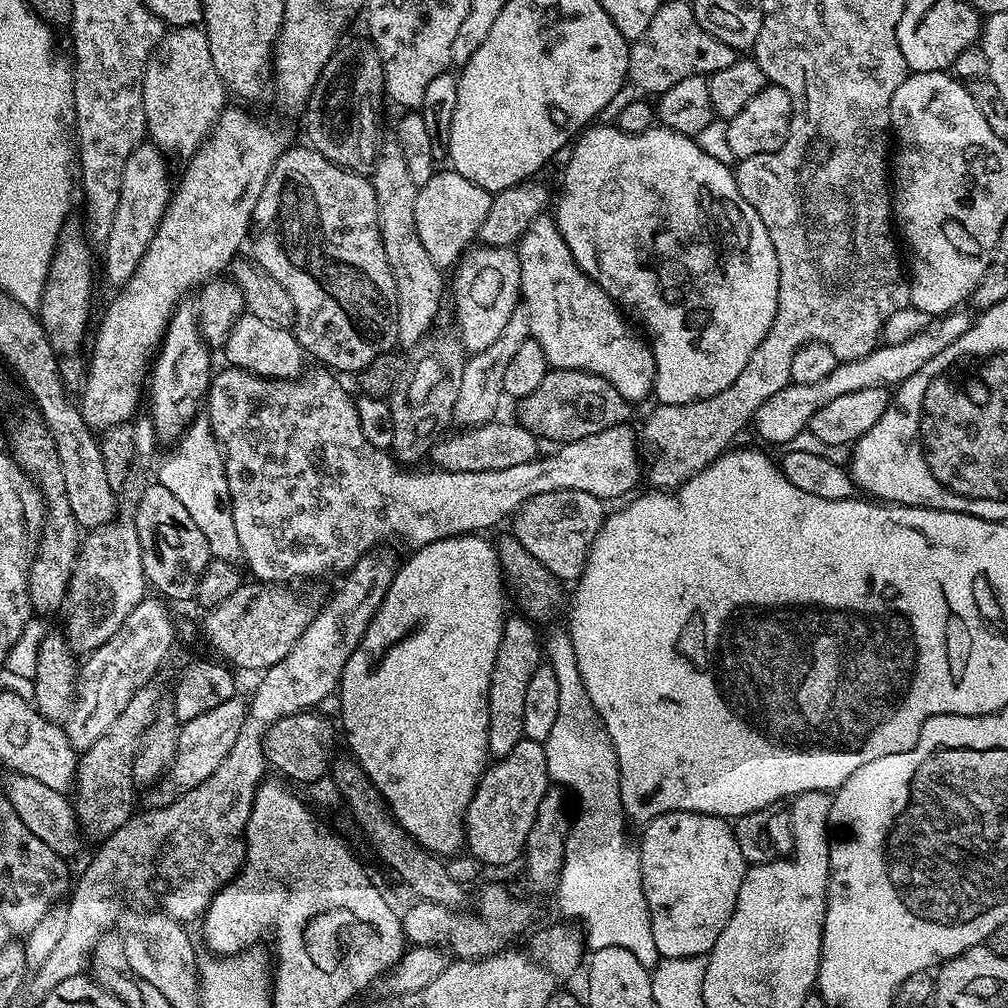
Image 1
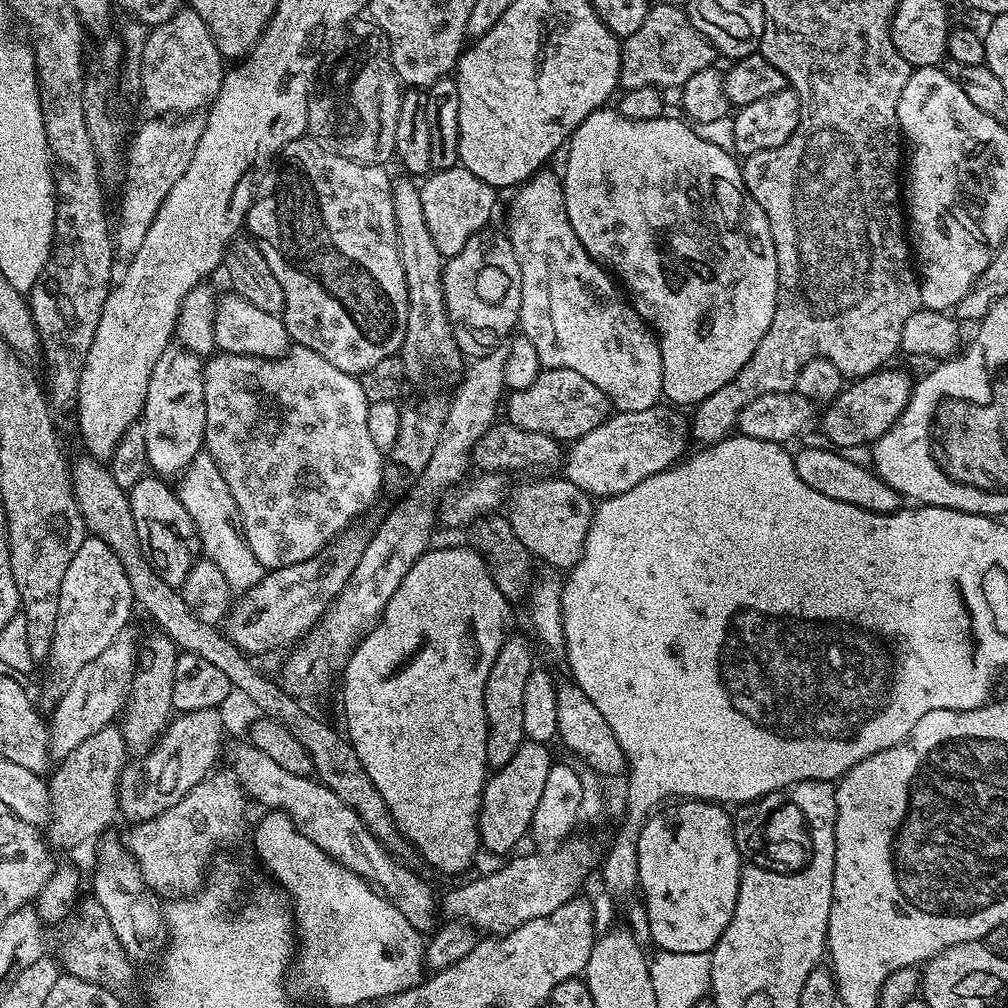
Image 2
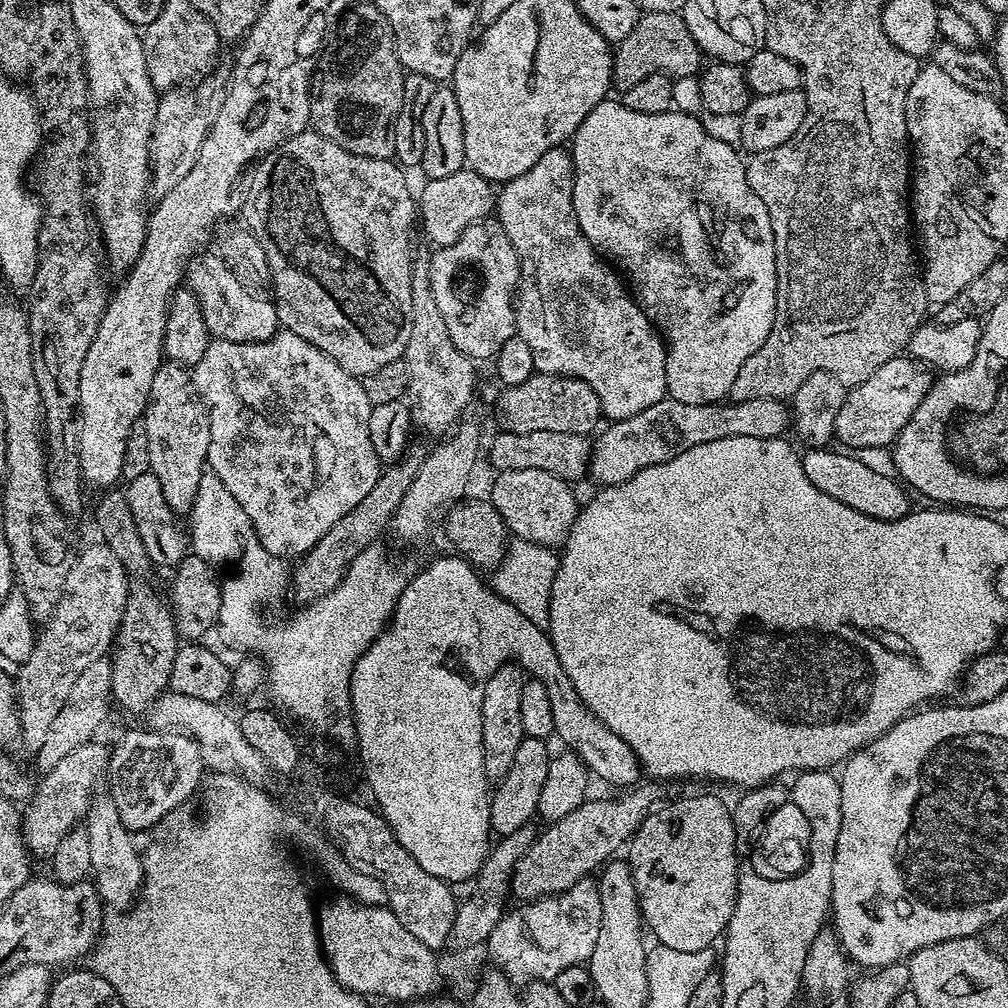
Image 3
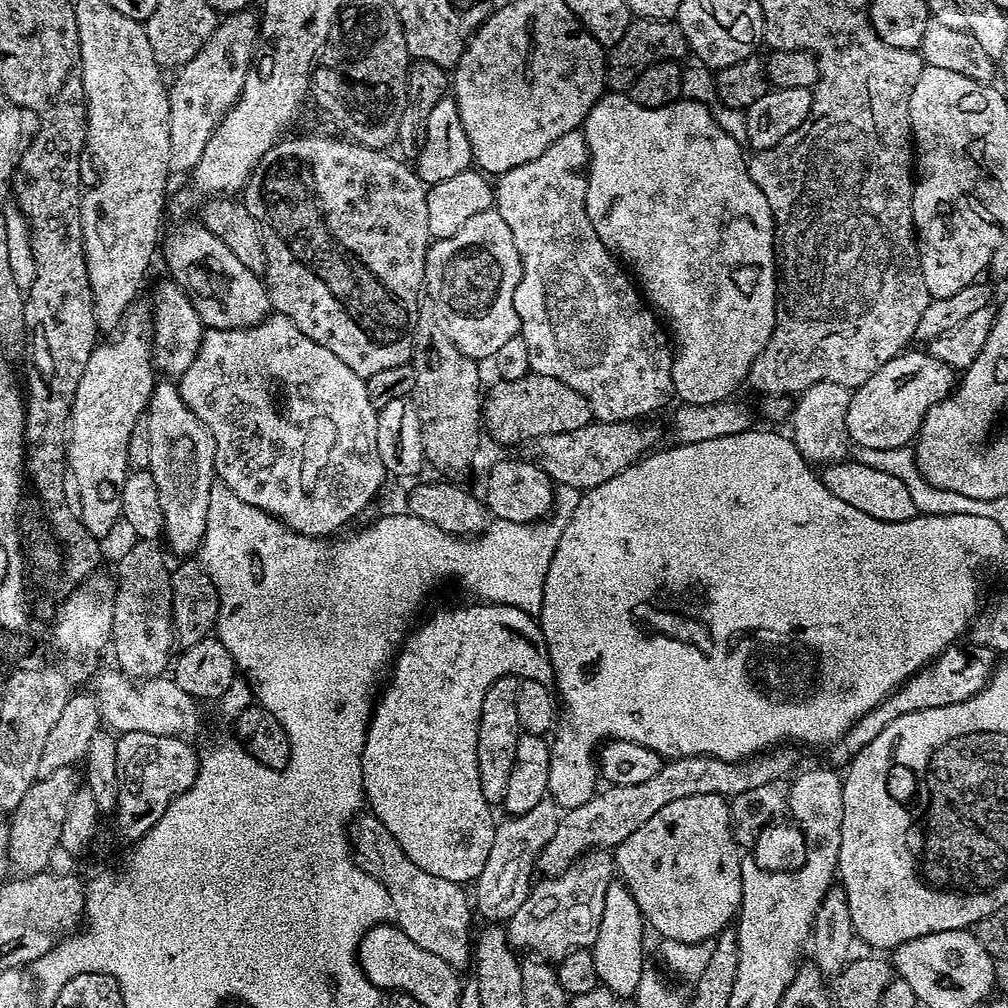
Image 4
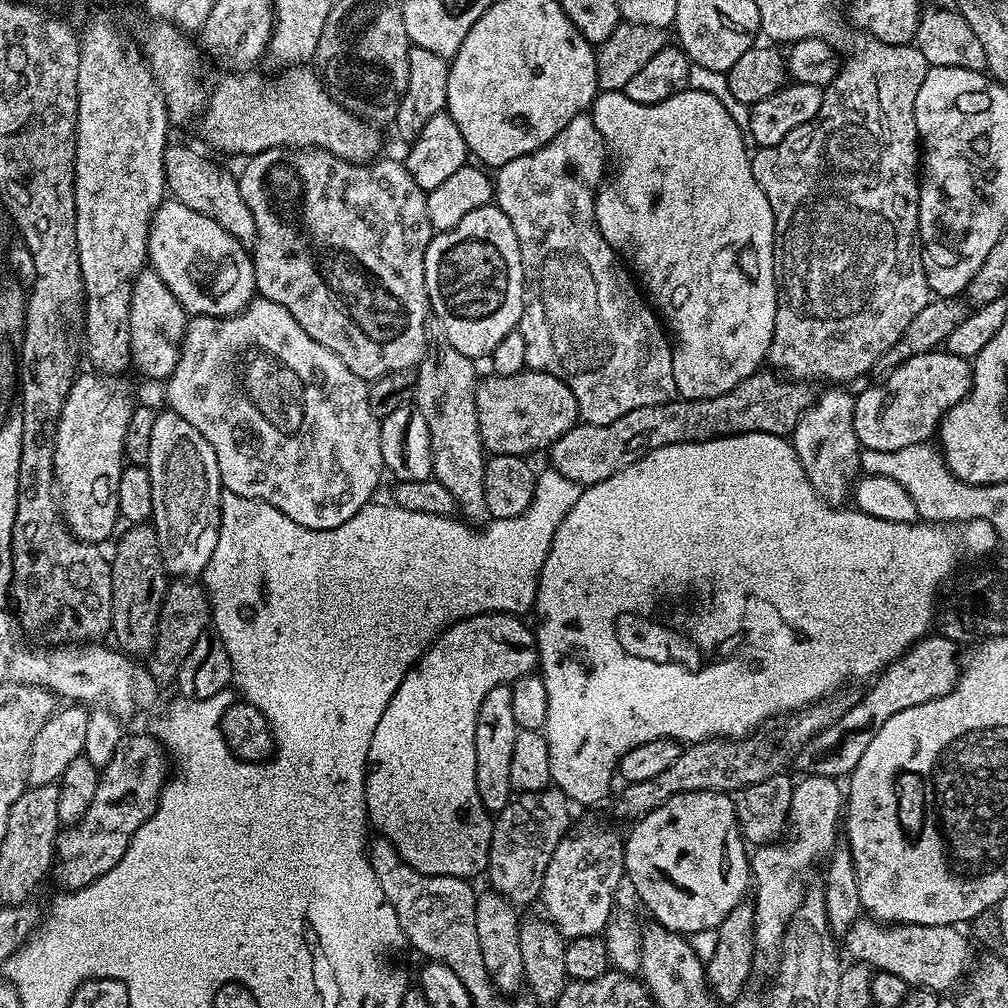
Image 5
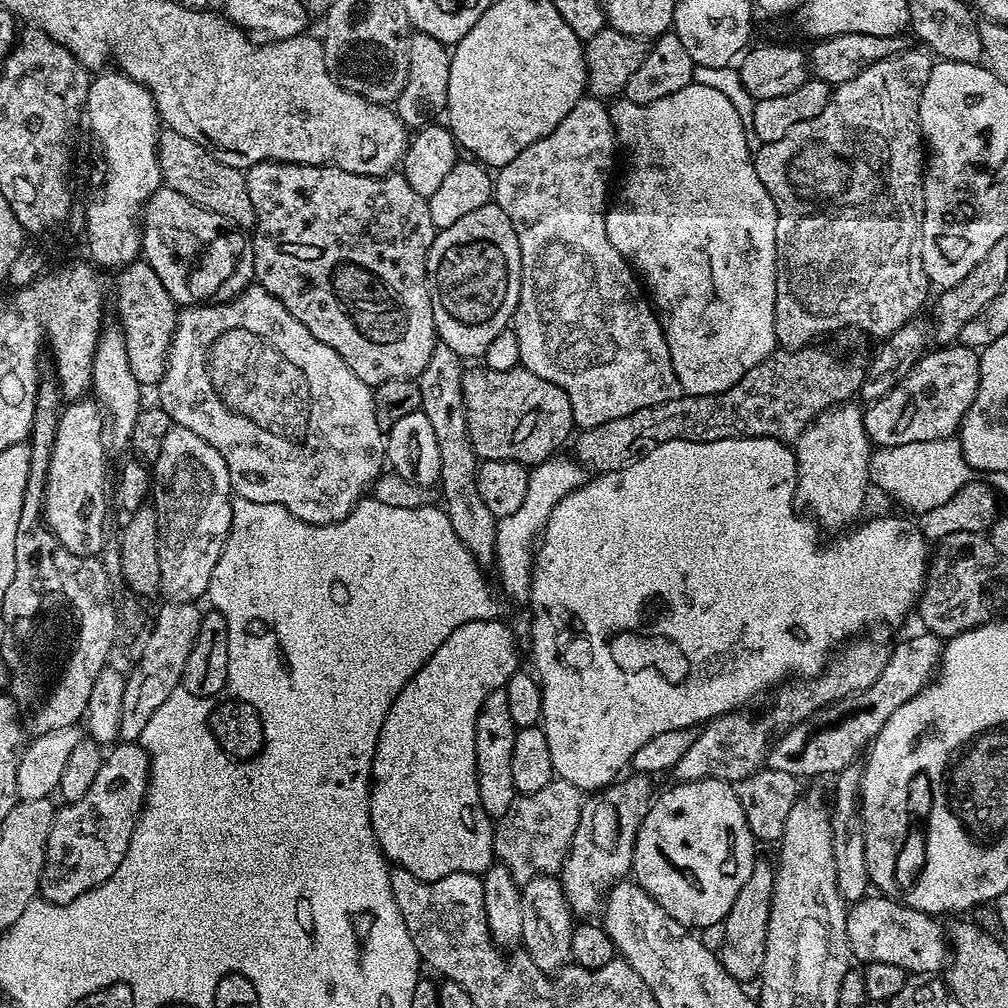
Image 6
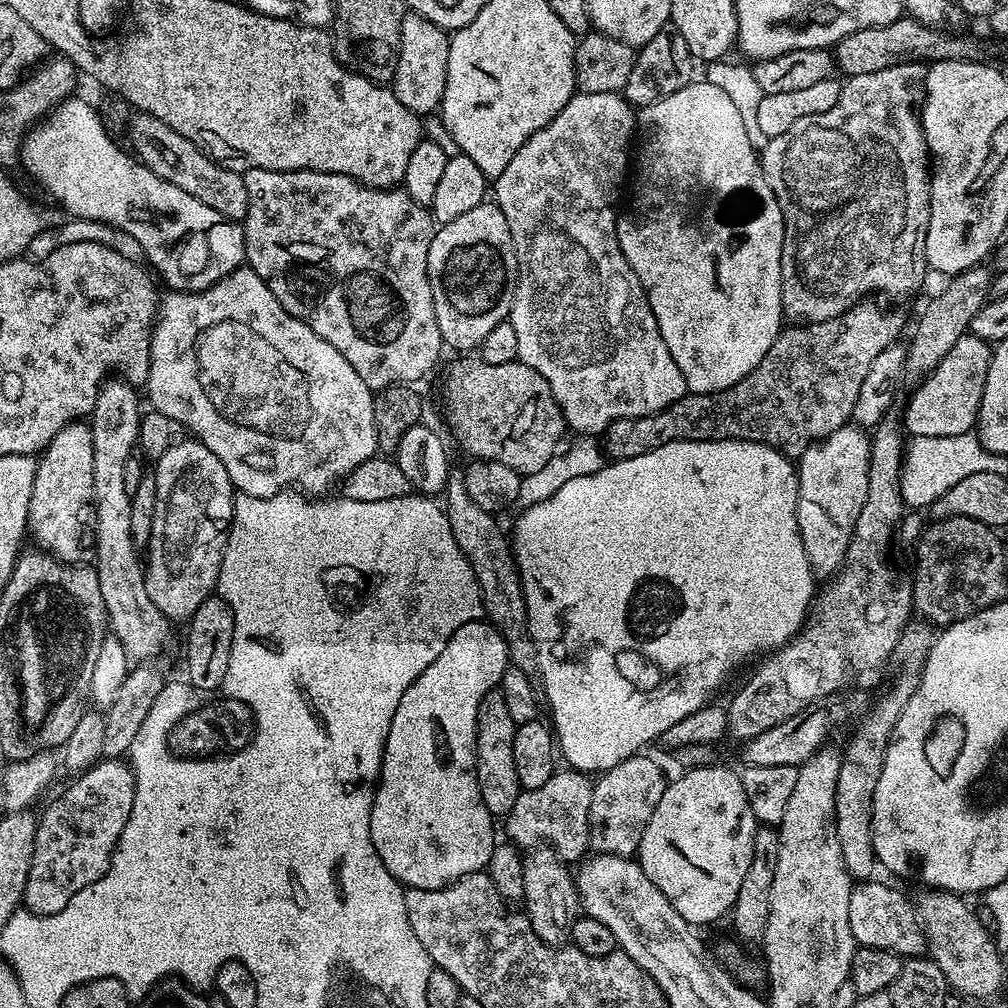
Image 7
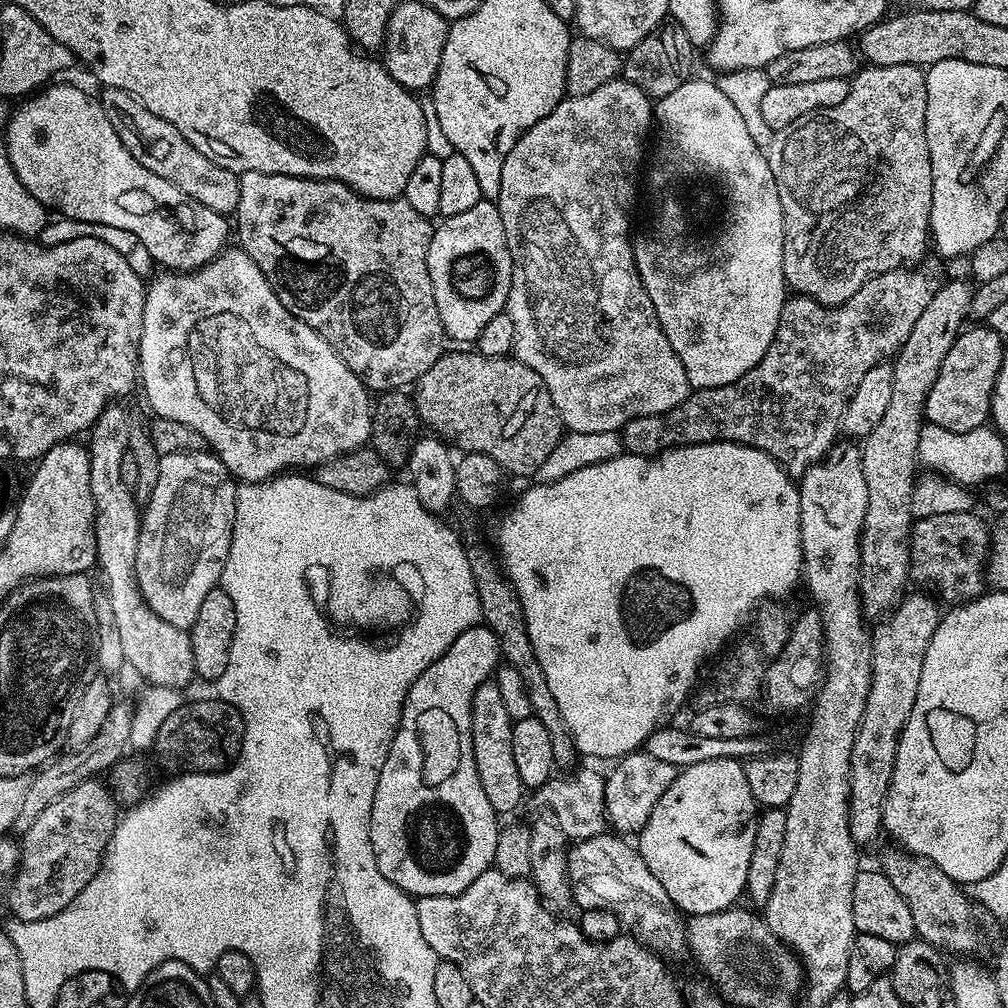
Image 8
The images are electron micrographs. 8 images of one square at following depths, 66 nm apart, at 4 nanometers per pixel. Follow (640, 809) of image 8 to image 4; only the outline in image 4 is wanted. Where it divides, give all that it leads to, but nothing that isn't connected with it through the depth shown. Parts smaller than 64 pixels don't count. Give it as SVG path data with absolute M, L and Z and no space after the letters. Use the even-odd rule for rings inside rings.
M608 850L585 852L575 864L557 876L533 883L526 902L506 922L508 941L516 950L533 948L533 953L559 962L576 948L591 949L598 936L607 887L614 881L614 856Z

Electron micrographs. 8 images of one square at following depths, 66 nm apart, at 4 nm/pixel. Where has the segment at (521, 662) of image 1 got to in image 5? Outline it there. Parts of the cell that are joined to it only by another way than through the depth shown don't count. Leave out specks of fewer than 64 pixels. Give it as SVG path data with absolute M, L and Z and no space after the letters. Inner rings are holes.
M511 684L494 686L494 690L490 690L486 698L482 698L482 706L478 706L478 722L474 730L476 781L482 806L490 814L501 812L514 792L510 782L510 758L514 758L514 738L518 729L510 703L511 689Z

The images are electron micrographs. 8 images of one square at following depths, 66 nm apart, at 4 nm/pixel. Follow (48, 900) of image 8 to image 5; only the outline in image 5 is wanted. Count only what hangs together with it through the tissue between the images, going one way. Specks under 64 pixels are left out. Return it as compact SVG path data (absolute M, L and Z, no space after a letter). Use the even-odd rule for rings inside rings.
M125 735L118 750L114 750L114 758L100 772L98 790L86 814L75 824L67 825L56 837L54 877L64 887L61 889L90 886L90 882L118 866L138 826L154 814L160 792L169 779L170 757L155 735Z

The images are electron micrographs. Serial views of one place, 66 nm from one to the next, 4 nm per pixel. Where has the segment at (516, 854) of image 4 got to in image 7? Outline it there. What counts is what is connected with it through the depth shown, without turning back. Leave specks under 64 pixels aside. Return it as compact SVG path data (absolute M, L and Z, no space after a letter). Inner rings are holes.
M554 774L546 786L521 791L518 802L514 802L514 810L506 817L507 839L516 848L531 850L547 842L561 857L569 858L568 856L578 855L580 848L587 846L588 840L590 841L588 811L593 781L584 774L573 777L572 785L568 784L566 777ZM556 816L560 816L560 820Z

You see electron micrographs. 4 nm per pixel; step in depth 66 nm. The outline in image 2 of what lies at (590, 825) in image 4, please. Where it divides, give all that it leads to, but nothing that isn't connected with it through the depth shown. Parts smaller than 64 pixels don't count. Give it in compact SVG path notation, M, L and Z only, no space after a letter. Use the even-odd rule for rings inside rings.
M568 838L551 850L532 850L536 852L529 856L513 855L504 862L509 864L489 876L478 877L476 884L464 884L446 893L442 896L443 915L445 912L445 917L467 922L484 934L503 934L534 918L554 914L558 906L577 895L580 882L592 868L592 852L587 842L576 839Z

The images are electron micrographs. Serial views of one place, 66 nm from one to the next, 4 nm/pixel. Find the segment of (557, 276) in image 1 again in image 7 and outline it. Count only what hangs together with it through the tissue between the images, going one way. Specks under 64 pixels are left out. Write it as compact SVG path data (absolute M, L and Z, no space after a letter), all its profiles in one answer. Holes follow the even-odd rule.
M577 91L576 95L570 98L570 102L566 102L566 106L562 106L558 118L554 118L542 130L538 130L531 138L529 138L522 146L522 150L518 150L518 154L514 154L514 158L510 158L510 166L506 166L504 173L501 176L495 177L494 180L494 203L496 203L502 210L502 214L506 214L506 222L510 226L510 234L512 235L514 250L516 251L516 293L514 294L510 319L514 326L514 330L518 334L518 359L521 364L525 364L534 370L538 370L538 374L542 374L542 378L546 378L546 382L550 382L550 390L554 394L554 398L562 410L564 423L569 429L571 429L571 431L573 428L573 430L576 431L576 434L600 434L607 430L616 420L621 420L622 418L638 418L639 416L653 416L656 412L661 412L663 408L669 408L674 402L678 402L688 392L686 378L682 378L682 370L678 370L678 366L674 363L674 358L670 358L670 350L666 350L666 342L662 342L662 334L658 330L658 322L654 318L654 310L650 310L650 302L646 298L644 288L638 282L634 270L630 270L630 262L626 262L626 258L618 246L618 238L616 237L616 218L618 215L616 199L619 198L620 187L624 184L624 171L626 171L627 168L629 171L630 168L630 148L628 152L628 143L630 143L631 140L633 143L634 133L636 131L636 112L634 111L633 105L629 104L621 93L586 94L585 92Z

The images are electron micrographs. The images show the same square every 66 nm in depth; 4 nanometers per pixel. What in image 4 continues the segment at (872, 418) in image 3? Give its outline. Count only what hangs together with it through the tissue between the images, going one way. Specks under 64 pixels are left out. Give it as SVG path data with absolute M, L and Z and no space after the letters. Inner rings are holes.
M905 350L890 358L882 370L870 374L870 378L852 392L850 410L846 410L846 430L855 447L870 450L909 447L924 425L930 406L952 395L957 387L957 369L938 362L927 350L912 351Z

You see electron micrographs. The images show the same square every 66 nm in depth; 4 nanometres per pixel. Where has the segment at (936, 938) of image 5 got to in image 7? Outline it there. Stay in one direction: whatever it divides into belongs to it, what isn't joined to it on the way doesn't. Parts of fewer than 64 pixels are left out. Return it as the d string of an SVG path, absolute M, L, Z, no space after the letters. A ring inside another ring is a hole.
M873 878L857 883L850 894L850 930L852 936L861 948L878 948L897 952L901 958L916 958L925 951L926 941L924 930L920 927L920 919L911 899L907 900L896 888L888 884L879 884L879 879Z

